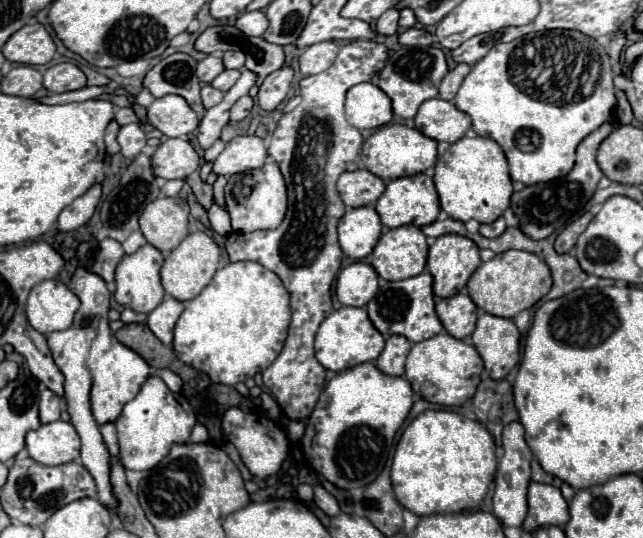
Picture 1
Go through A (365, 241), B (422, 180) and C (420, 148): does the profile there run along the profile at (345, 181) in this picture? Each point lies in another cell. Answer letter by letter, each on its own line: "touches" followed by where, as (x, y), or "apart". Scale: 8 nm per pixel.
A: touches (360, 206)
B: touches (380, 194)
C: touches (373, 173)

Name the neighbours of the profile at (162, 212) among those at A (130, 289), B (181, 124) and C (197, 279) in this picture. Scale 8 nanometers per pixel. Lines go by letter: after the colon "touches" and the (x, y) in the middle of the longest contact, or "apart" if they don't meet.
A: touches (156, 247)
B: apart
C: touches (179, 243)

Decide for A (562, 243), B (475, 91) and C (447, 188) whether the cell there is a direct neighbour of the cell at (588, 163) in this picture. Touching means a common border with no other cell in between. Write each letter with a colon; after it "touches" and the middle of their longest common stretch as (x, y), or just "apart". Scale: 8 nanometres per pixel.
A: touches (572, 219)
B: touches (576, 148)
C: touches (510, 199)

